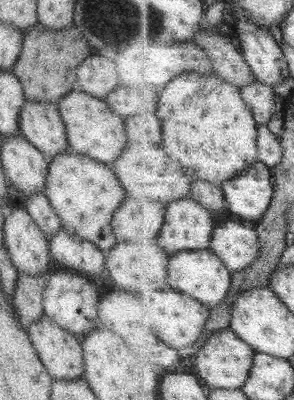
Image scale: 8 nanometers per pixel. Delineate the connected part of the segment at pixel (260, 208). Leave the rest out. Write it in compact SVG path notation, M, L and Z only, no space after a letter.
M259 161L233 180L221 184L229 203L229 213L246 221L259 222L271 206L275 194L275 176L271 167Z

